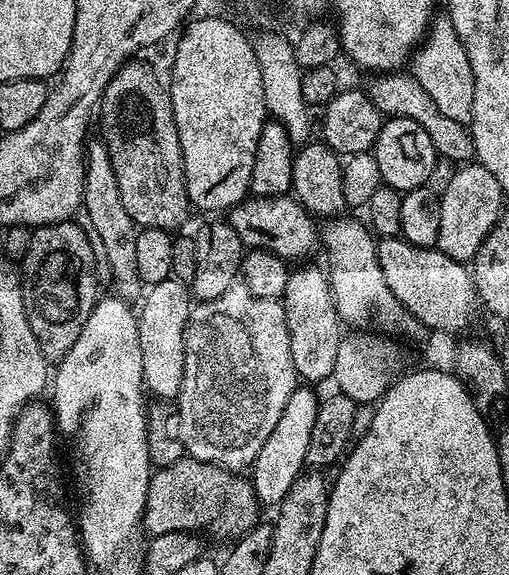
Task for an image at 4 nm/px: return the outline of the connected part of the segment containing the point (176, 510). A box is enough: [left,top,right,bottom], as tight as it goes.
[142,455,259,537]

